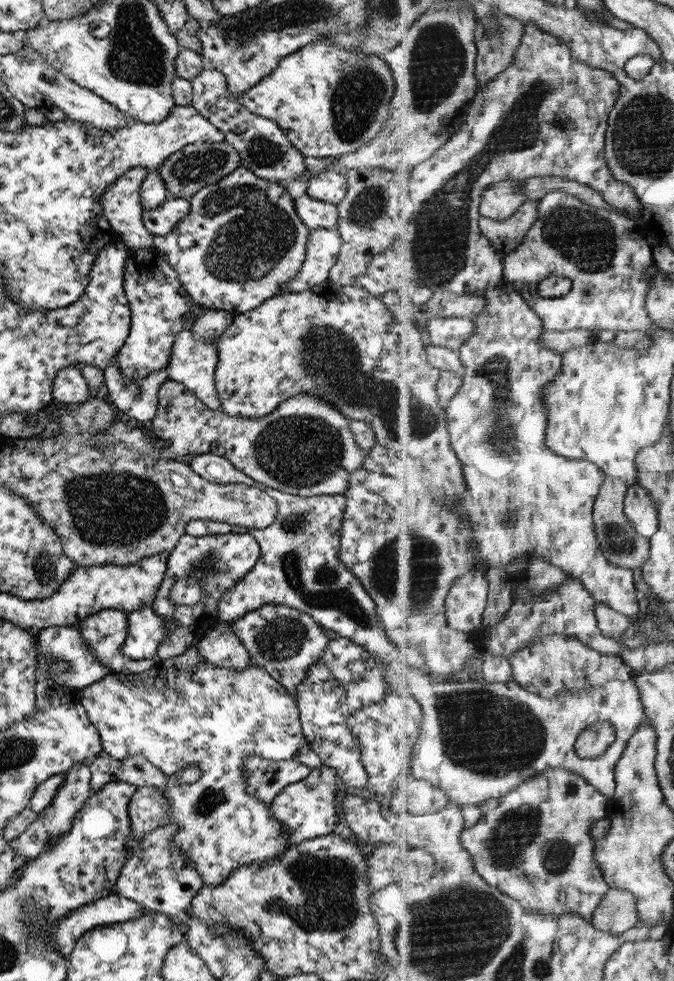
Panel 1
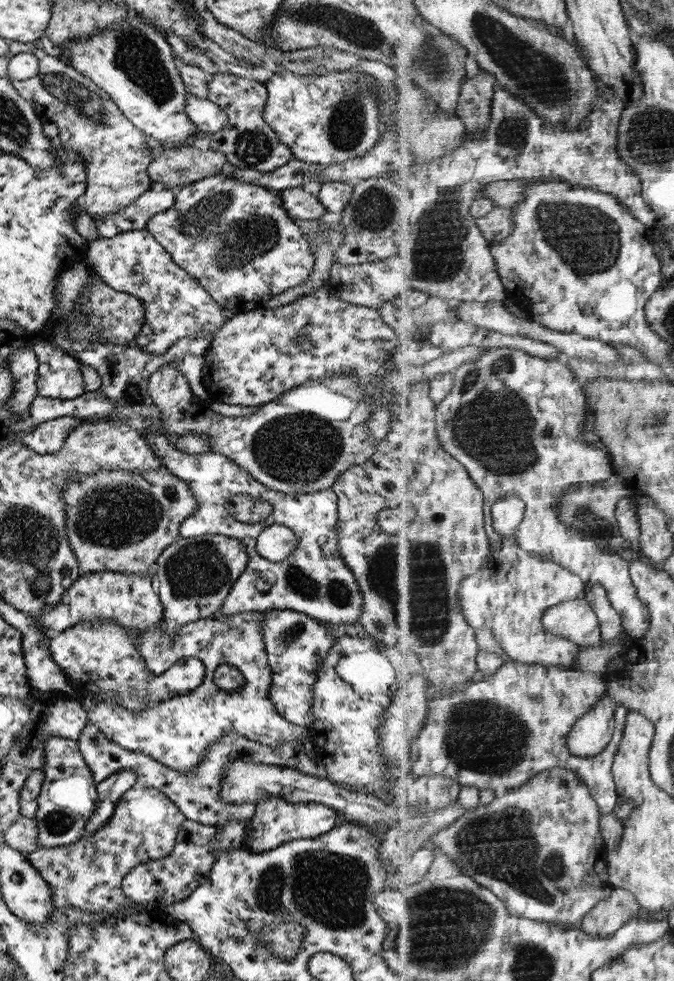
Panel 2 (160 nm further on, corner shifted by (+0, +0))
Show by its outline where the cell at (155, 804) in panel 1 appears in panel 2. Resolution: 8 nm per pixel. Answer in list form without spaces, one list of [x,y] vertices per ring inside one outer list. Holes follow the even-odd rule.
[[[133,786],[115,803],[110,820],[92,835],[66,845],[36,848],[26,858],[47,883],[54,908],[78,908],[118,916],[124,908],[137,906],[120,889],[123,877],[142,862],[165,858],[184,819],[175,803],[160,790]]]

